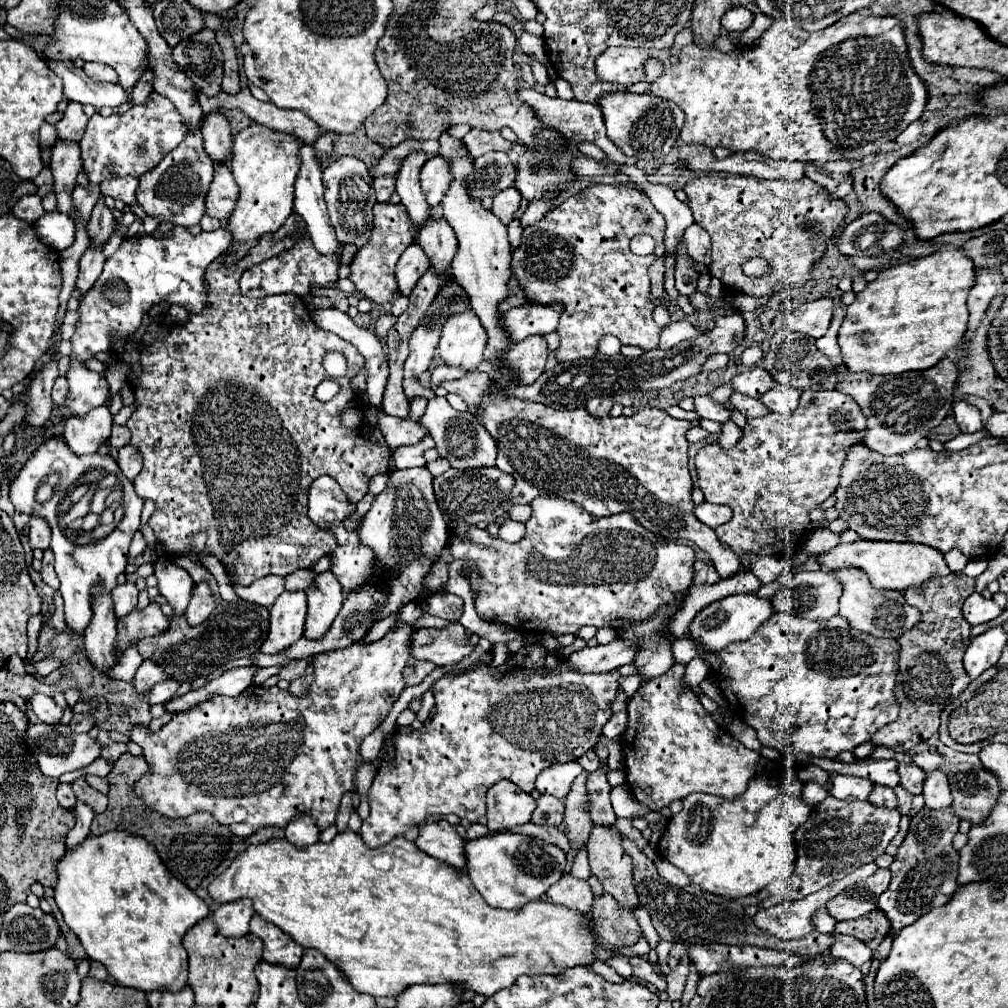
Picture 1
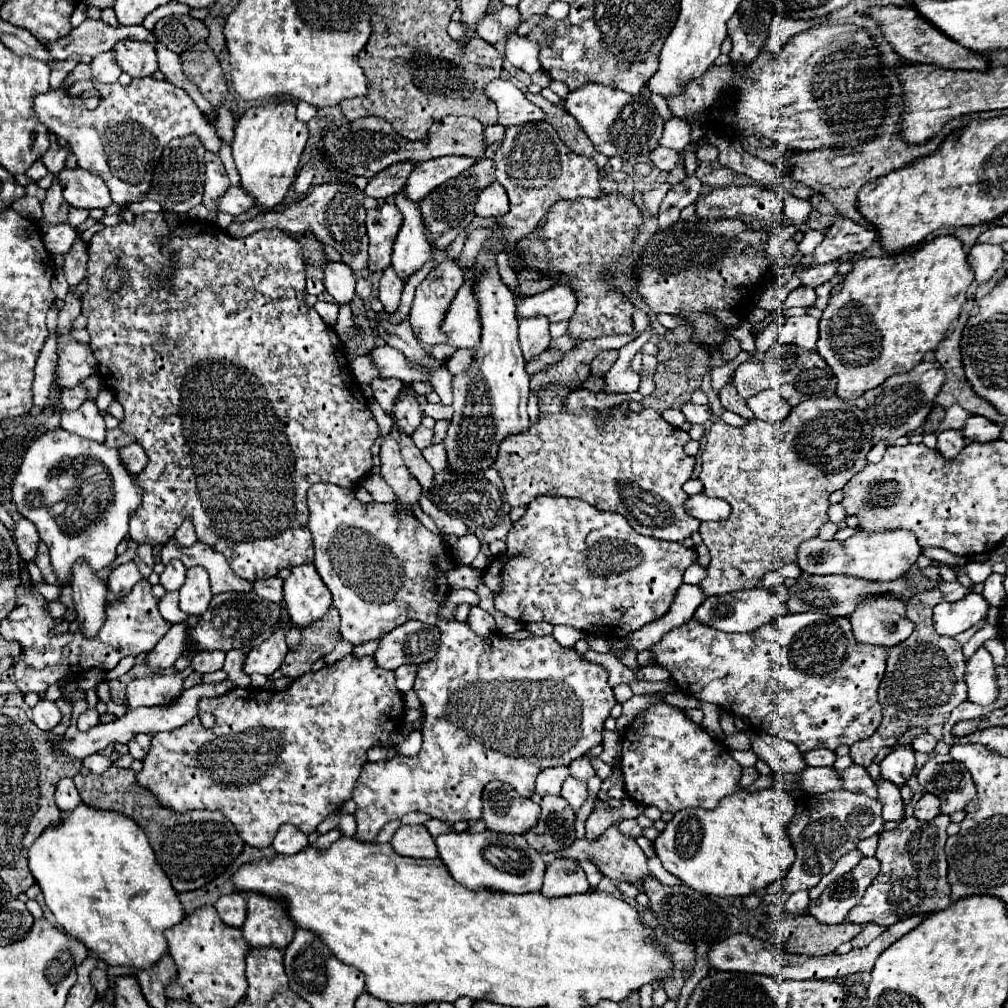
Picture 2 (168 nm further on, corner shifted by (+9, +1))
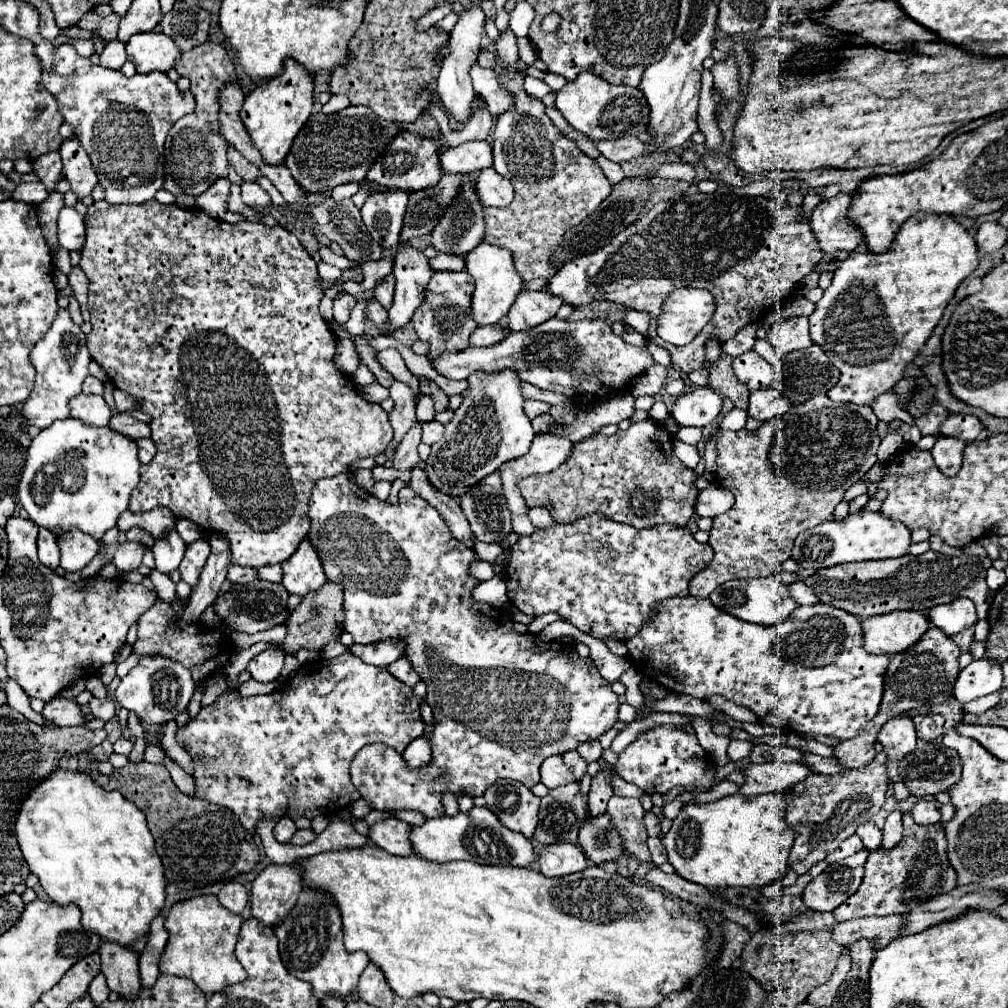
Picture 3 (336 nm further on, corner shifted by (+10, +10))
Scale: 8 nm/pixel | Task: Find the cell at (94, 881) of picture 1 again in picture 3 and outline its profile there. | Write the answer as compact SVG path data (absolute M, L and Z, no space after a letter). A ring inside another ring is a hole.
M57 767L37 787L33 787L15 819L13 833L21 847L33 875L39 877L41 887L59 905L75 903L83 913L83 927L97 931L105 941L131 945L149 931L149 921L165 903L165 875L161 859L155 853L153 837L149 833L145 815L117 791L101 789L91 775L83 771L69 771Z

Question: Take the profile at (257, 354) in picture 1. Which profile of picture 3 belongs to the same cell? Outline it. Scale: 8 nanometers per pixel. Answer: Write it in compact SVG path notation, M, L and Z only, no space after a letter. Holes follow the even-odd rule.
M145 201L141 205L111 205L107 211L87 215L85 223L87 243L81 249L79 265L89 279L89 313L93 331L87 335L87 349L107 371L117 389L143 399L139 409L153 417L151 439L159 449L151 463L141 465L141 481L131 493L129 509L137 513L163 505L169 507L177 519L189 519L201 529L221 531L231 543L231 561L243 567L287 561L309 533L307 505L313 485L323 477L347 471L355 459L377 457L393 439L389 417L381 405L359 397L353 383L333 363L337 341L319 313L323 291L317 283L317 263L309 257L299 239L279 225L265 227L249 221L225 223L201 213L199 209L181 209L157 201Z

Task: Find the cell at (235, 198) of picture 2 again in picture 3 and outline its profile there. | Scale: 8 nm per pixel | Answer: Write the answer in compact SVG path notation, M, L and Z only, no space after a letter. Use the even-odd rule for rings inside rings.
M243 183L241 199L243 199L243 203L247 203L249 207L255 207L255 209L265 209L271 205L271 197L257 183Z

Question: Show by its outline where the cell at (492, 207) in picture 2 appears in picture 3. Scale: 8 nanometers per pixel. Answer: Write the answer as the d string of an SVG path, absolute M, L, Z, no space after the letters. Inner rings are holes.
M483 169L477 177L477 193L483 207L507 207L513 201L513 185L497 171Z

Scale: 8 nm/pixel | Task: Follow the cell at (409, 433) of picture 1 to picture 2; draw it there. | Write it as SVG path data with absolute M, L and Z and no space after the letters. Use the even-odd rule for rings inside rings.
M418 426L414 432L412 432L412 442L420 448L420 450L424 450L424 448L428 448L428 446L432 446L432 436L434 436L434 432L432 430L428 430L428 428L424 428L424 426Z

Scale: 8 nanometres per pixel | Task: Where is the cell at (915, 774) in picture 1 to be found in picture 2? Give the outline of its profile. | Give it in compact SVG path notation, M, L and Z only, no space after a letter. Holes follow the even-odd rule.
M910 744L896 746L882 762L880 762L880 774L882 778L904 786L904 782L916 774L916 764L914 764L914 750Z

